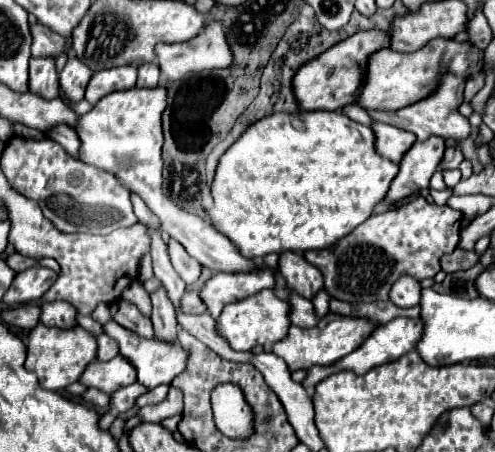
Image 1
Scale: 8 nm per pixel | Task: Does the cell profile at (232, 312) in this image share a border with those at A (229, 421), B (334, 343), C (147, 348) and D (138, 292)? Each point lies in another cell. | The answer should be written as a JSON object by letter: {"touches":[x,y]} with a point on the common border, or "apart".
{"A":"apart","B":{"touches":[282,339]},"C":"apart","D":"apart"}

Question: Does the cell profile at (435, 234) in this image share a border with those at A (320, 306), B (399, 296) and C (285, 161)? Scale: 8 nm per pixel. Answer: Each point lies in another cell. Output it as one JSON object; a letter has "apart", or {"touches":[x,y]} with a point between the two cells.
{"A":{"touches":[327,292]},"B":{"touches":[398,279]},"C":{"touches":[339,238]}}

